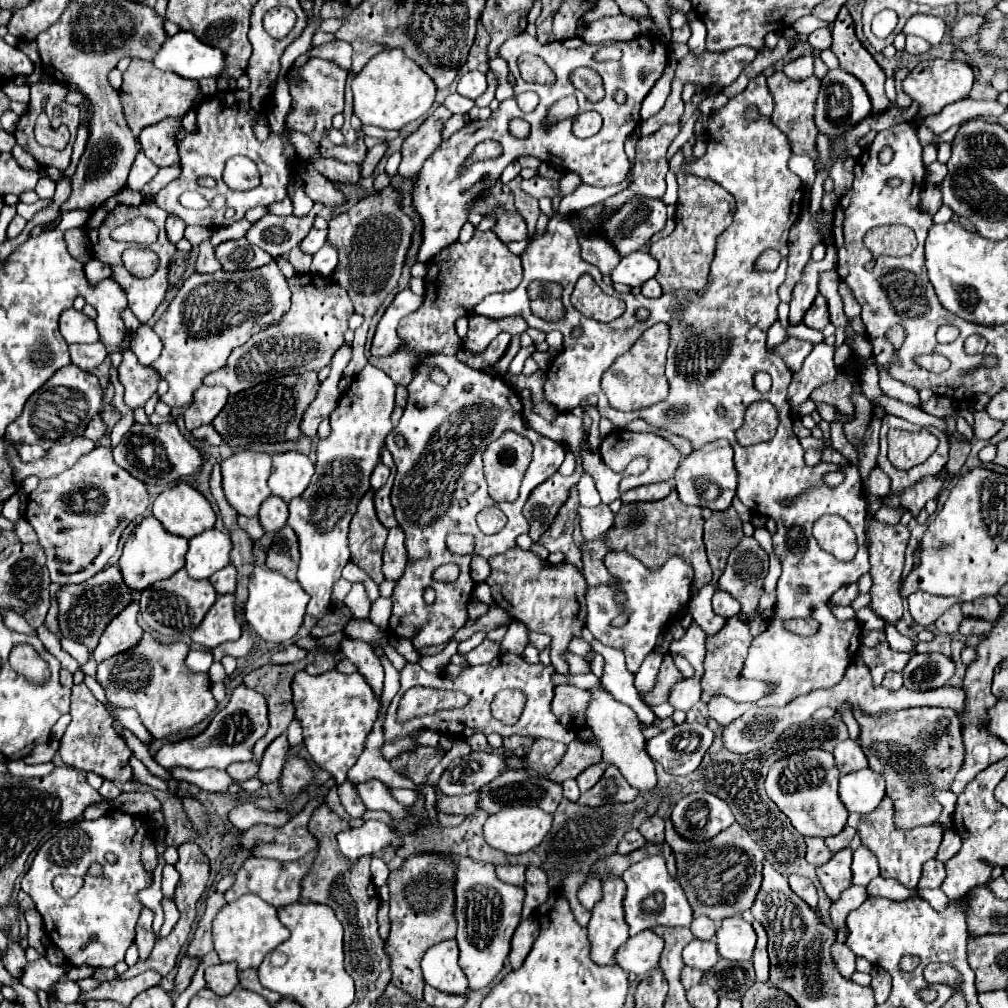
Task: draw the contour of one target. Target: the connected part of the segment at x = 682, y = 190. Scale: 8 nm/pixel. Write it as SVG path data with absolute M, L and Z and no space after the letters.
M683 172L677 174L677 182L679 202L675 214L675 232L659 242L653 242L649 248L649 254L659 262L659 272L655 278L665 294L673 290L703 290L707 284L709 264L715 256L715 240L733 222L735 214L735 198L717 182L687 176Z

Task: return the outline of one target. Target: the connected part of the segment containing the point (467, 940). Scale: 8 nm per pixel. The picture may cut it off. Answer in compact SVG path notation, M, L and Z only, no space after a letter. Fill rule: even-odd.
M443 854L457 864L457 884L455 884L455 918L457 918L457 944L459 944L459 966L469 980L469 990L481 990L489 986L503 960L509 954L511 936L521 922L521 908L525 890L513 884L505 884L495 876L495 866L471 860L459 854Z

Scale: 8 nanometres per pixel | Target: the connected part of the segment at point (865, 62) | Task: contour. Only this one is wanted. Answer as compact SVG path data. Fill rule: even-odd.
M845 6L841 8L831 32L833 32L831 50L839 58L839 66L863 82L871 98L873 110L885 110L889 106L889 100L883 90L885 74L881 66L875 62L875 58L867 52L867 48L859 42L853 18Z

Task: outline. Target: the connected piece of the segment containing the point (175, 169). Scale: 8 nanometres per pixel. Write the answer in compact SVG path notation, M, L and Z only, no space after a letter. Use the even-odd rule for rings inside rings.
M180 165L160 168L153 179L143 187L141 191L142 195L146 198L155 196L169 182L176 179L180 175L180 173Z

